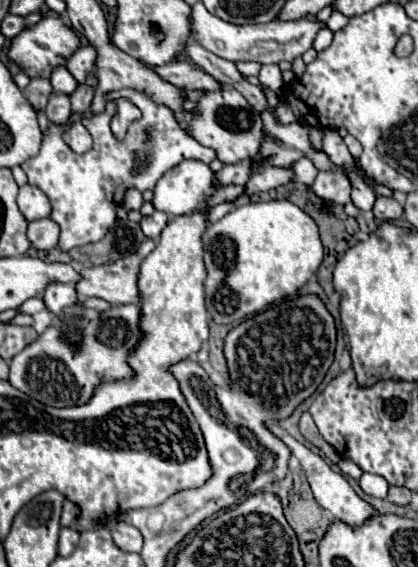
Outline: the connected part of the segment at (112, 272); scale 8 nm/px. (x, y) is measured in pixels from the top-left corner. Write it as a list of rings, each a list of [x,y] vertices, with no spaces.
[[[144,240],[140,248],[126,258],[120,258],[106,266],[82,268],[84,280],[76,284],[80,296],[96,296],[110,304],[140,304],[138,274],[142,260],[154,250],[154,240]]]

